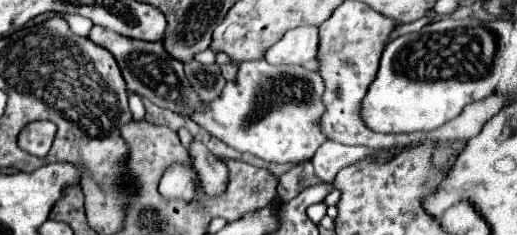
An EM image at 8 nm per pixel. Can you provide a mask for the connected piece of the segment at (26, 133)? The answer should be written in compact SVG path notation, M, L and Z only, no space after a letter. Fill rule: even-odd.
M34 121L20 131L18 145L36 157L46 157L54 141L54 133L56 125L52 121Z

